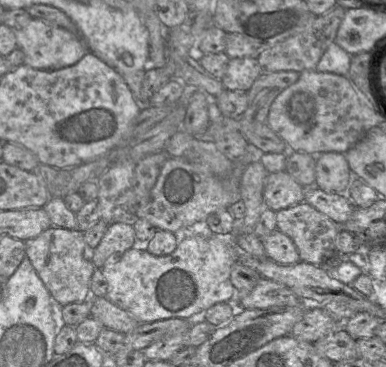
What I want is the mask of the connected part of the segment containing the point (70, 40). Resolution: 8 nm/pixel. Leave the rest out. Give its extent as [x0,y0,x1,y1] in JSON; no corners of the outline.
[16,18,89,70]

